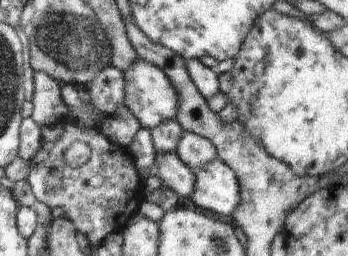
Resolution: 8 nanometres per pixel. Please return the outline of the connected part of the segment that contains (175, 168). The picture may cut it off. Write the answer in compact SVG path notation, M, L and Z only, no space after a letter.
M157 153L153 172L166 186L179 196L189 197L195 184L194 172L177 156L177 153Z

